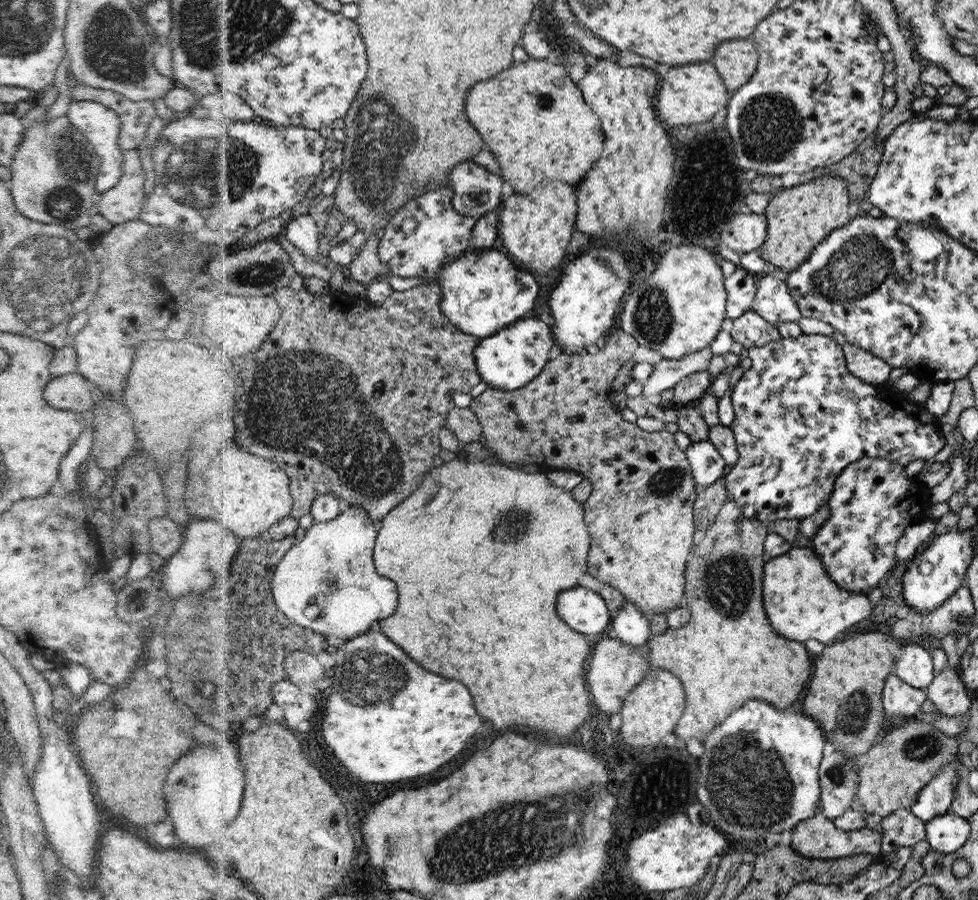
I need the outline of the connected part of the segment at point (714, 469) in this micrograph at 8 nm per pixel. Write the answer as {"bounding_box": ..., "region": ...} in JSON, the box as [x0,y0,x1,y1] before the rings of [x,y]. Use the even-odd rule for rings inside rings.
{"bounding_box":[686,440,727,487],"region":[[[708,440],[692,443],[686,450],[693,475],[700,487],[712,484],[727,473],[727,464],[716,447]]]}

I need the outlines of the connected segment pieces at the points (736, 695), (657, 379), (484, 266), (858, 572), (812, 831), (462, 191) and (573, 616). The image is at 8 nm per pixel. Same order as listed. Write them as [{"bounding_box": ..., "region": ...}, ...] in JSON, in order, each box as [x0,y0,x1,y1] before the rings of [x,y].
[{"bounding_box":[649,501,812,742],"region":[[[730,501],[722,512],[718,514],[716,522],[707,527],[706,536],[700,542],[700,545],[694,549],[694,554],[690,557],[687,568],[687,586],[686,589],[686,602],[684,603],[691,611],[691,620],[685,626],[682,626],[676,630],[668,629],[664,634],[659,636],[650,636],[650,654],[649,663],[650,667],[660,666],[665,667],[666,670],[672,671],[678,676],[682,684],[685,686],[686,694],[686,706],[685,712],[682,713],[681,720],[677,722],[677,728],[674,729],[674,734],[684,740],[684,742],[690,742],[690,738],[698,738],[700,742],[704,742],[704,738],[722,722],[726,720],[736,708],[745,705],[748,701],[756,699],[765,700],[766,702],[772,702],[774,706],[787,708],[800,696],[804,684],[808,682],[810,678],[810,672],[812,672],[812,664],[810,664],[810,656],[804,648],[804,644],[796,644],[794,640],[786,640],[782,636],[778,636],[772,628],[770,628],[770,622],[766,618],[766,612],[764,612],[764,606],[762,606],[762,574],[764,574],[765,558],[765,540],[770,536],[771,527],[766,526],[765,521],[758,521],[743,516],[742,510],[739,509],[738,503]]]},{"bounding_box":[643,347,712,395],"region":[[[706,347],[678,360],[662,359],[653,366],[650,378],[643,384],[643,395],[660,394],[663,390],[674,388],[689,374],[707,370],[712,356],[712,351]]]},{"bounding_box":[437,247,536,339],"region":[[[494,247],[467,252],[447,267],[437,276],[444,294],[442,310],[466,334],[474,334],[481,339],[492,336],[516,320],[528,316],[536,304],[536,280],[528,272],[518,270]]]},{"bounding_box":[812,457,932,594],"region":[[[864,457],[860,461],[853,462],[838,476],[833,494],[824,511],[830,516],[822,523],[822,526],[812,537],[813,550],[820,554],[821,562],[825,569],[832,575],[838,586],[856,594],[868,594],[874,590],[880,580],[894,568],[896,564],[896,543],[905,528],[920,523],[924,514],[928,514],[932,505],[930,498],[930,485],[922,479],[922,473],[916,477],[908,478],[906,469],[890,459]]]},{"bounding_box":[790,814,883,859],"region":[[[818,814],[800,821],[793,828],[790,845],[806,858],[836,859],[859,854],[876,855],[881,852],[882,837],[883,834],[874,829],[864,828],[856,831],[839,829],[829,818]]]},{"bounding_box":[450,161,502,219],"region":[[[466,161],[450,175],[455,187],[457,210],[479,219],[502,203],[502,180],[472,161]]]},{"bounding_box":[558,586,610,634],"region":[[[574,586],[566,592],[562,592],[562,598],[558,598],[558,614],[574,626],[580,634],[600,634],[610,626],[608,606],[604,604],[599,592],[582,586]]]}]

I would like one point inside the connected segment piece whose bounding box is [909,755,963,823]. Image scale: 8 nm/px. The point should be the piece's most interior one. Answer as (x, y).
(935, 799)

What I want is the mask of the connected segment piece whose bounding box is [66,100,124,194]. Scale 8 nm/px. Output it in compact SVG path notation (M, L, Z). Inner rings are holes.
M90 100L71 101L66 115L72 126L82 131L82 135L88 139L101 159L101 168L96 184L97 192L102 194L112 189L114 185L120 182L122 172L124 172L124 154L118 147L118 136L120 136L121 129L120 117L114 110L104 106L104 104Z

